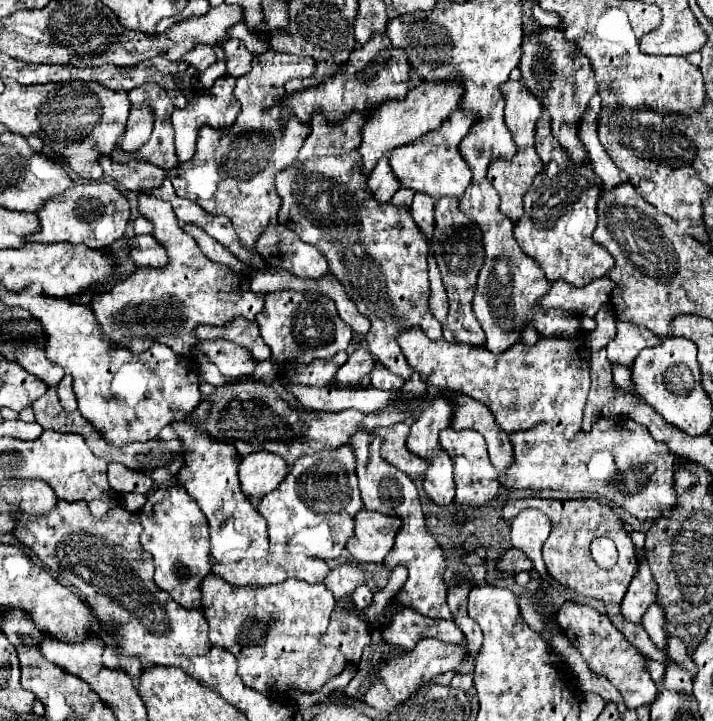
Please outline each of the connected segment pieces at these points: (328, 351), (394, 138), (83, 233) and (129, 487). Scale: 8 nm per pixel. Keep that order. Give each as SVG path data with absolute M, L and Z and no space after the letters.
M268 292L264 310L256 316L260 336L270 346L272 356L280 368L294 362L308 362L316 358L330 358L340 350L346 350L352 340L352 330L340 320L336 306L330 298L312 292Z
M422 82L414 86L406 94L406 98L382 102L374 110L374 116L370 114L362 126L362 142L356 148L356 152L360 154L362 174L368 176L378 164L378 160L386 156L390 150L412 144L426 132L436 130L452 114L452 110L458 110L460 96L462 96L462 86L458 82Z
M90 182L82 186L68 188L62 194L56 194L44 202L36 212L40 220L40 230L30 234L28 242L70 242L86 244L90 248L106 248L118 238L122 238L124 228L130 218L128 200L118 188L108 182Z
M108 464L108 482L118 494L128 492L148 492L152 488L152 478L140 470L130 470L122 464Z

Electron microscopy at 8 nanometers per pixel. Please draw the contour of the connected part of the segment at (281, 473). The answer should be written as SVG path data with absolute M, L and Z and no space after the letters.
M258 450L240 460L238 474L242 492L248 498L262 498L284 480L288 474L288 464L282 456Z

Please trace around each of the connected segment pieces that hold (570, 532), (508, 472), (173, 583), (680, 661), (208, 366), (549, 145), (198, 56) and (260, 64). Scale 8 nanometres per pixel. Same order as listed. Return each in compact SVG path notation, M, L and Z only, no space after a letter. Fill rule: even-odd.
M524 498L524 500L508 500L504 504L502 510L502 518L510 524L524 508L534 508L540 510L542 514L546 514L552 522L552 532L548 536L548 540L542 546L542 556L544 556L544 564L548 568L548 572L566 588L574 590L576 594L588 596L588 598L596 598L602 600L606 606L606 614L612 620L612 624L624 634L624 638L638 648L642 654L646 654L652 660L660 660L664 662L664 654L648 640L648 634L644 632L642 626L632 624L628 620L624 620L622 612L620 612L620 604L622 604L622 596L628 590L628 584L636 572L636 552L632 546L632 540L628 536L628 532L622 528L622 518L608 506L602 504L598 500L542 500L542 498ZM598 536L608 536L618 544L618 564L610 570L602 570L590 556L590 542L592 538Z
M604 418L598 420L590 432L578 432L572 440L566 440L556 434L550 424L542 422L532 430L512 432L510 444L514 446L514 460L504 470L504 490L580 492L582 496L612 500L634 518L648 522L658 516L668 516L676 504L672 468L678 458L666 444L652 440L650 432L634 420L632 428L628 428L628 418Z
M148 498L140 510L140 524L144 526L140 544L152 554L156 564L154 582L180 606L204 612L200 582L210 574L210 534L206 516L196 500L186 498L182 502L162 502L162 498Z
M674 636L668 638L668 652L670 652L670 658L672 658L678 666L686 668L686 672L688 672L690 676L696 676L696 664L694 664L692 658L688 656L686 646L684 646L684 642L682 642L680 638L674 638Z
M207 362L200 364L200 379L215 387L225 386L225 377L219 372L215 364Z
M542 112L538 134L546 134L546 140L536 140L544 172L536 176L532 188L524 196L524 216L514 224L514 236L520 248L540 264L548 282L566 280L572 286L586 286L588 282L606 276L614 264L612 254L592 240L600 188L588 184L590 180L582 166L572 168L572 160L566 156L564 148L560 148L558 140L548 140L552 136L548 136L550 128L544 126L544 122L548 122L544 118L548 118L546 112Z
M198 44L198 46L194 46L192 52L188 52L188 54L182 56L182 62L186 62L188 66L192 66L192 68L198 70L198 72L204 72L210 64L216 62L216 56L214 56L212 46L208 46L208 44Z
M272 50L254 56L252 70L236 80L234 96L238 98L242 110L228 130L230 136L226 136L226 128L200 128L194 158L178 164L172 172L176 194L196 202L212 216L228 216L240 244L248 248L256 246L256 240L268 226L278 224L280 196L276 194L274 178L296 160L298 150L310 134L308 124L302 124L296 118L276 120L262 112L262 106L278 102L284 96L284 84L288 80L310 76L312 70L314 60L310 56L278 54Z

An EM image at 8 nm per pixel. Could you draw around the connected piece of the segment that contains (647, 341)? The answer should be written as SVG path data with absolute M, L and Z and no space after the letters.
M616 320L616 326L618 326L618 332L606 346L608 360L612 364L622 364L622 366L630 368L642 348L658 346L662 342L660 336L656 336L654 332L650 332L644 326L624 322L624 320Z

